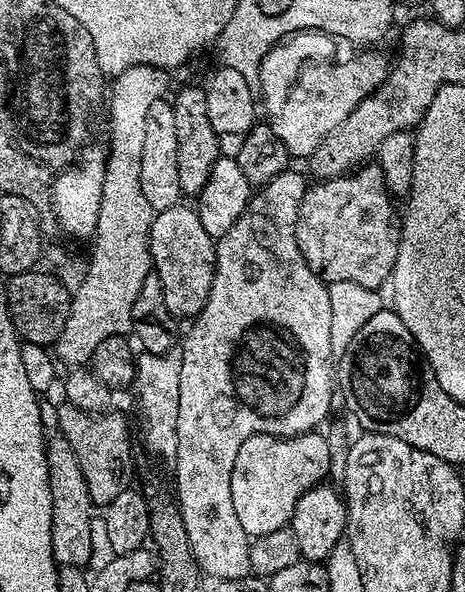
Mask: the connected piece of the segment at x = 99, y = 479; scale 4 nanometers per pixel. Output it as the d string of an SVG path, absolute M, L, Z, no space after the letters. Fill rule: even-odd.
M58 403L56 430L67 439L78 457L92 506L104 509L111 501L115 501L115 497L119 497L119 493L130 490L132 484L129 483L133 479L133 445L129 441L129 423L117 409L95 416L70 403Z

